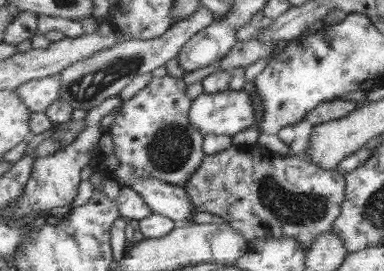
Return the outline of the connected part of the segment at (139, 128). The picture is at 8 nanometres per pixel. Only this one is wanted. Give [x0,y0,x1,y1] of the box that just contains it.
[109,75,207,187]

